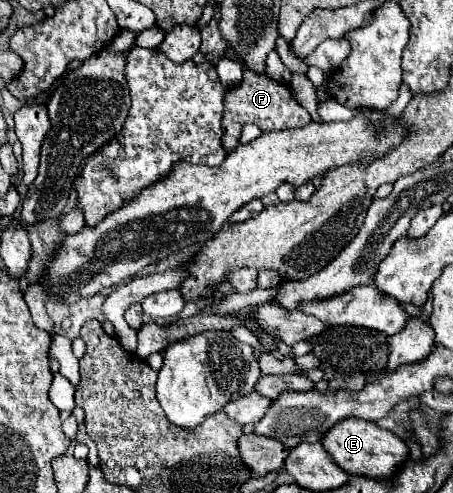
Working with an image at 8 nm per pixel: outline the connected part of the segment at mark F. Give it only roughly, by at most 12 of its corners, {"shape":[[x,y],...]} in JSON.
{"shape":[[244,73],[226,91],[222,145],[232,151],[246,123],[262,131],[310,123],[292,89]]}

